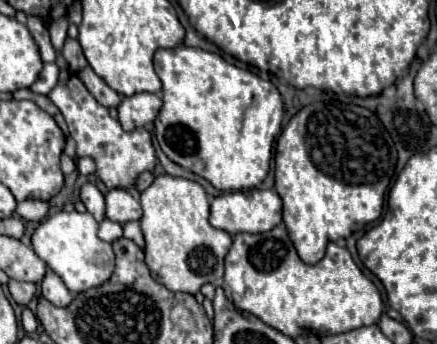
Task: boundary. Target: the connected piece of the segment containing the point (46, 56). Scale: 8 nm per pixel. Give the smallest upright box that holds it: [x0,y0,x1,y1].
[26,16,56,62]

